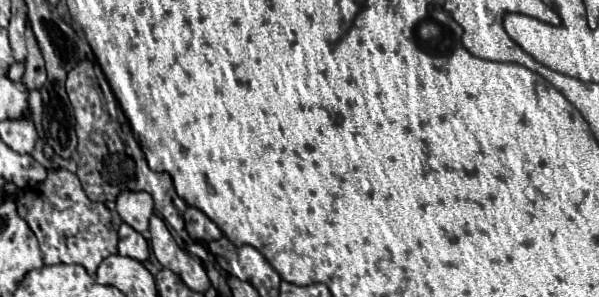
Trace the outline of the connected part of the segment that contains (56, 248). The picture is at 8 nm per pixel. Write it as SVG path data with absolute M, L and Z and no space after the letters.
M58 169L48 171L46 181L22 189L16 197L16 207L20 217L38 237L40 249L44 253L44 265L56 263L76 263L82 265L90 277L96 277L98 265L118 253L118 227L122 223L116 211L110 211L104 203L90 201L82 191L76 175Z

